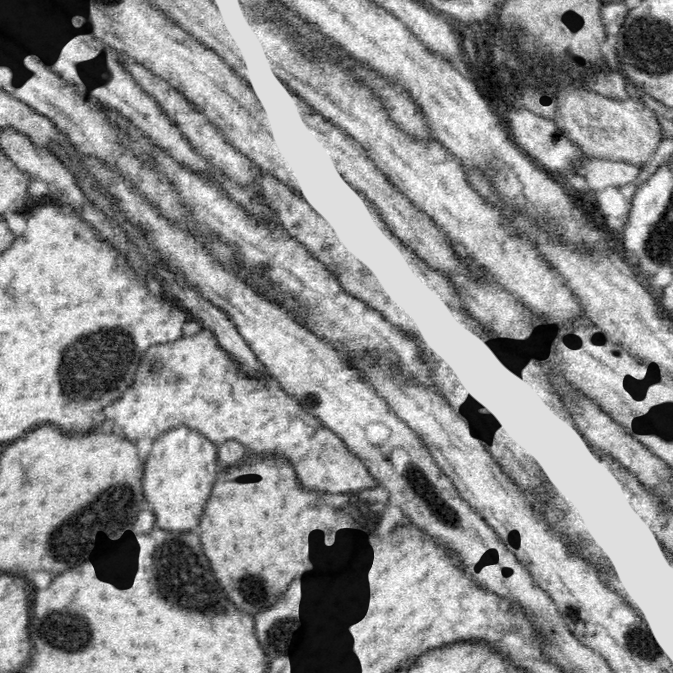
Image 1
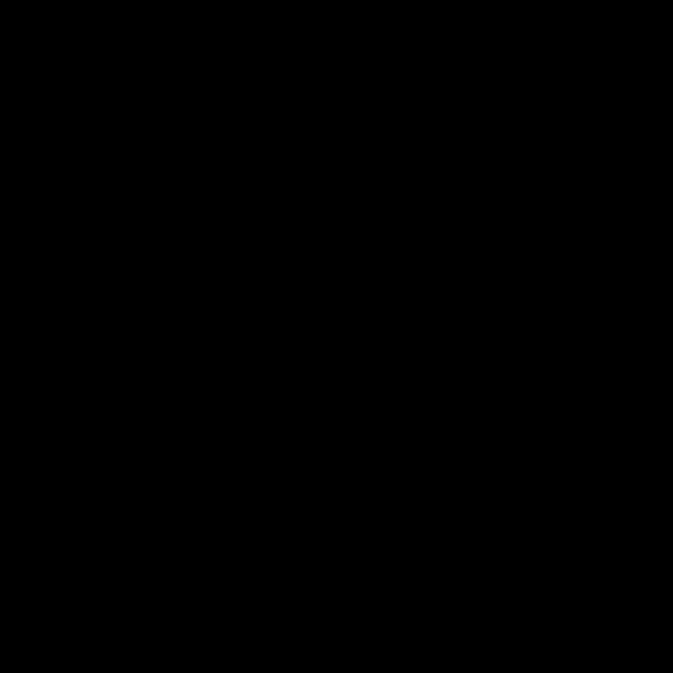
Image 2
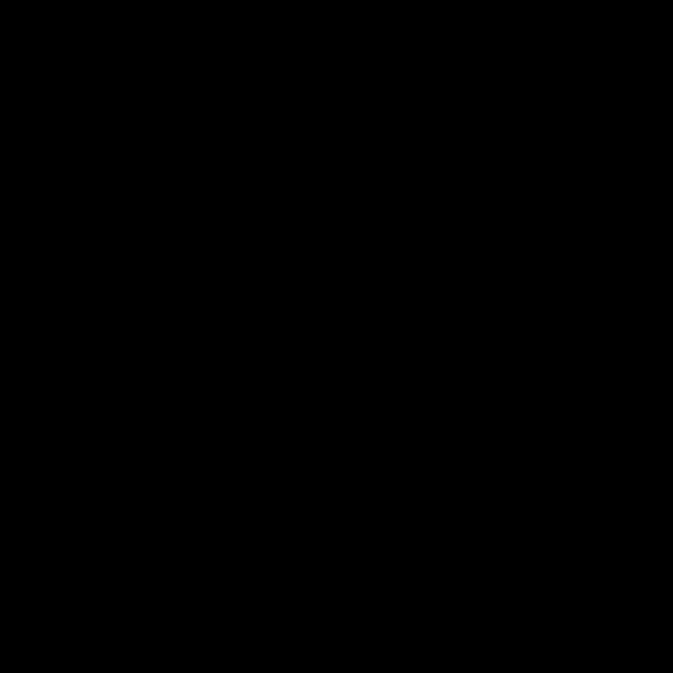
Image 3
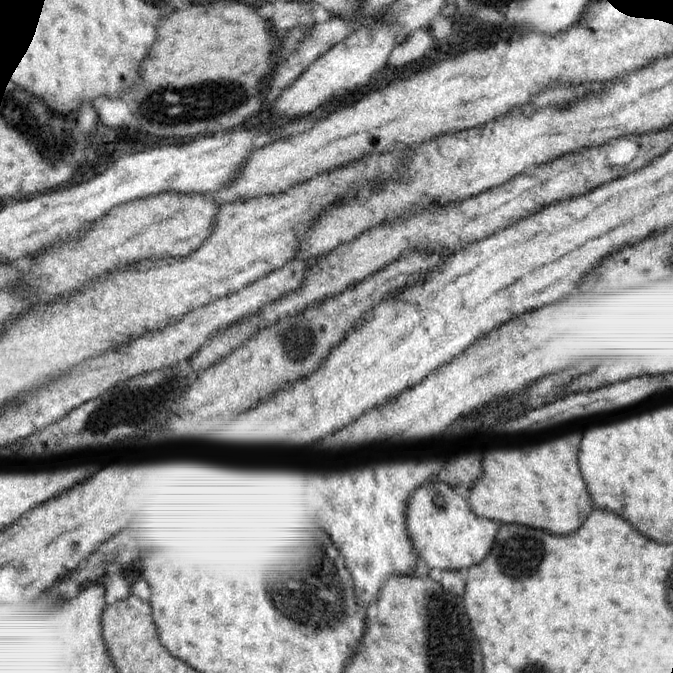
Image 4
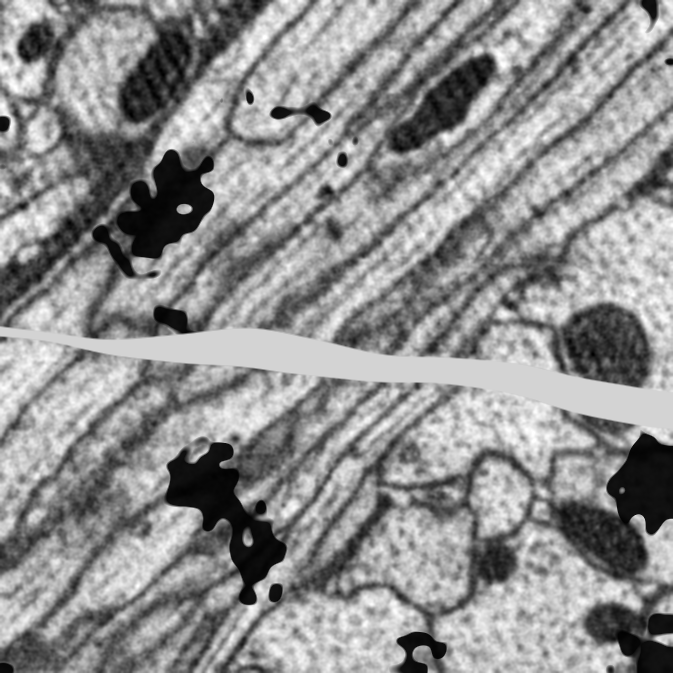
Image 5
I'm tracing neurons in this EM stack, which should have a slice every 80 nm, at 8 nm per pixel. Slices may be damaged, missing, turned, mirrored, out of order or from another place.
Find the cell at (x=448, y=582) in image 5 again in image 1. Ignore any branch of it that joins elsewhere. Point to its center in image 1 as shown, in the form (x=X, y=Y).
(x=262, y=530)

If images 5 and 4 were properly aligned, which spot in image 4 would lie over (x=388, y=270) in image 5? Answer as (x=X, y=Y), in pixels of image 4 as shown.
(x=313, y=423)

